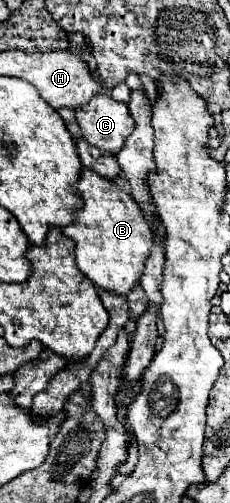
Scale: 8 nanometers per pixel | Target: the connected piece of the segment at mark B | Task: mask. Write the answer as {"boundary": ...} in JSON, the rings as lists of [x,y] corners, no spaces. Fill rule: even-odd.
{"boundary":[[[81,168],[77,190],[83,198],[83,208],[75,210],[73,224],[61,228],[65,236],[75,240],[75,264],[97,288],[129,294],[143,274],[153,244],[151,228],[133,196],[123,192],[115,182],[101,178],[101,174]]]}

